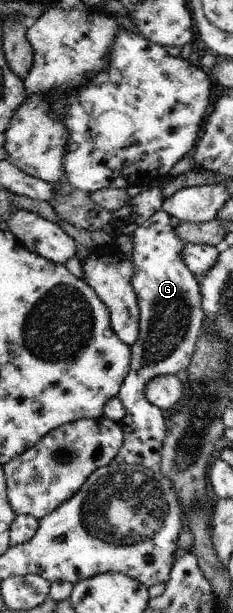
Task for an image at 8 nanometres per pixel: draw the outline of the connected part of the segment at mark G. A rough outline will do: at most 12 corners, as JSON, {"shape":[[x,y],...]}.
{"shape":[[161,209],[132,232],[140,308],[114,461],[160,465],[153,378],[189,366],[205,320],[186,242]]}

